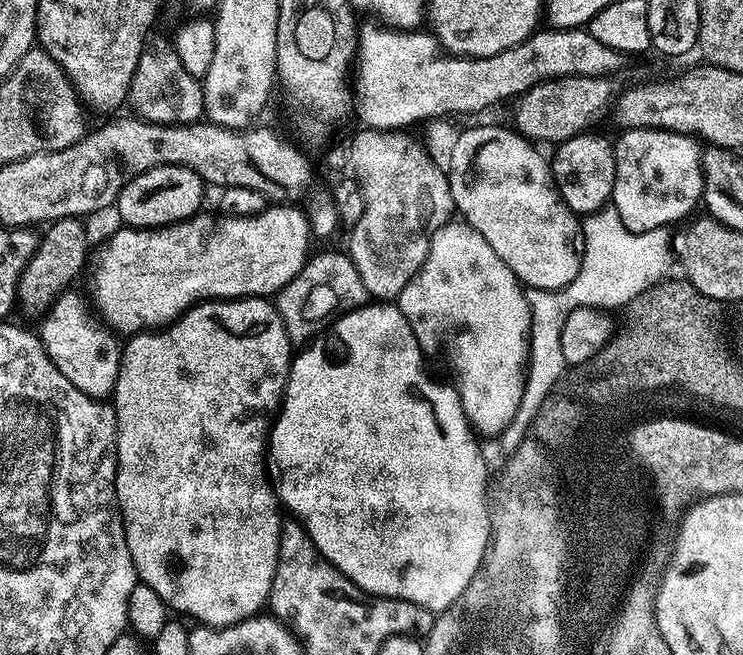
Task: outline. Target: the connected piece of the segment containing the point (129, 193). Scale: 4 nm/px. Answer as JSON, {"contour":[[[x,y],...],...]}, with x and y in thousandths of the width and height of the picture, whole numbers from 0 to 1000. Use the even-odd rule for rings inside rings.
{"contour":[[[213,253],[197,260],[172,276],[162,292],[162,301],[156,304],[153,318],[155,322],[162,322],[162,330],[167,334],[163,337],[171,347],[209,351],[229,342],[240,342],[245,336],[253,336],[257,330],[265,328],[271,322],[269,310],[275,305],[275,292],[277,292],[275,273],[266,266],[261,266],[261,260],[256,260],[250,253]]]}

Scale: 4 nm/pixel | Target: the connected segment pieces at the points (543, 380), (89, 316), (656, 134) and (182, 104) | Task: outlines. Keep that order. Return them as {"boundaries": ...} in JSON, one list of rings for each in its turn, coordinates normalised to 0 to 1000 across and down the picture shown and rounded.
{"boundaries":[[[[705,440],[705,453],[713,473],[716,496],[711,499],[711,519],[719,519],[719,525],[711,525],[711,540],[708,551],[708,573],[705,577],[705,600],[703,614],[694,627],[697,638],[690,638],[692,650],[684,650],[678,655],[684,661],[684,669],[693,669],[700,664],[701,653],[705,653],[707,643],[716,635],[716,627],[724,617],[732,602],[738,602],[739,592],[755,574],[760,573],[764,557],[760,553],[756,539],[756,501],[762,495],[762,485],[775,473],[774,467],[764,467],[764,440],[754,440],[746,444],[732,444],[728,440]]],[[[89,443],[77,452],[74,461],[61,475],[59,489],[51,499],[51,511],[63,544],[69,548],[78,565],[98,583],[100,589],[110,595],[117,605],[129,609],[147,606],[153,597],[157,583],[159,565],[162,563],[163,530],[156,522],[157,515],[144,496],[128,479],[125,469],[114,455],[98,443]]],[[[847,195],[836,203],[826,214],[829,270],[821,311],[836,330],[843,351],[899,348],[930,331],[948,298],[943,215],[925,202],[898,202],[894,195]]],[[[221,61],[203,63],[186,89],[180,119],[175,125],[171,157],[184,179],[201,189],[261,189],[276,176],[275,131],[261,115],[245,101],[236,72]]]]}

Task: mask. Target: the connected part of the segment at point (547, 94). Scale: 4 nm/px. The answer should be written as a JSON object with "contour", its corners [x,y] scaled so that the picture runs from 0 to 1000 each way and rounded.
{"contour":[[[748,116],[743,122],[732,122],[728,128],[721,128],[717,131],[712,140],[704,140],[701,147],[693,154],[694,159],[694,189],[692,188],[693,200],[699,202],[701,208],[705,209],[707,215],[723,217],[721,214],[728,214],[732,220],[739,220],[739,223],[747,223],[756,218],[759,214],[766,214],[774,208],[790,203],[813,176],[818,171],[818,163],[824,159],[824,128],[820,124],[820,118],[814,116]]]}

